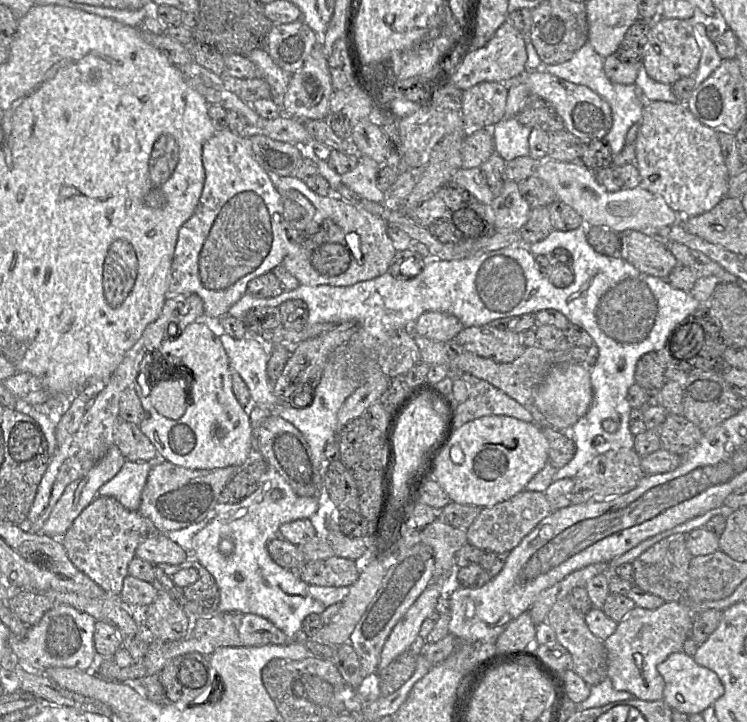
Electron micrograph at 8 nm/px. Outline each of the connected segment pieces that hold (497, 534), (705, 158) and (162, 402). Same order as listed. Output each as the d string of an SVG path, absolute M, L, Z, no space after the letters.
M523 490L512 498L492 507L482 508L474 522L466 529L467 542L482 551L508 554L520 544L544 518L553 512L545 492Z
M646 101L635 148L641 186L660 195L679 215L701 215L727 196L730 175L717 130L701 123L684 103Z
M168 379L160 380L155 385L151 391L151 402L162 416L177 420L185 413L187 397L191 397L191 392L185 382Z

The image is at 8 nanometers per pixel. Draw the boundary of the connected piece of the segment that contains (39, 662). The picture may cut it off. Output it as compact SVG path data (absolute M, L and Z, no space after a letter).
M55 604L37 624L29 626L25 637L11 634L8 644L24 669L44 673L48 668L66 667L91 672L98 661L93 640L95 624L90 614L70 605Z

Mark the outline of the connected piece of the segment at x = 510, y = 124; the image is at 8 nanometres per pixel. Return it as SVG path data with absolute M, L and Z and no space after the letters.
M515 117L504 118L491 129L494 150L505 162L528 156L532 128L522 125Z

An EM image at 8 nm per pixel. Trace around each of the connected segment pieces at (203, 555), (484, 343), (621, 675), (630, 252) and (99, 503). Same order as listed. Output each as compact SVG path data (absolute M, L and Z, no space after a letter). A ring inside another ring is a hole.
M268 467L267 470L263 473L260 478L257 490L251 494L250 496L246 497L239 503L235 504L223 504L218 503L212 514L206 520L202 529L200 529L192 538L192 556L196 558L214 577L217 587L220 593L220 601L218 605L218 613L250 613L261 616L270 622L272 622L278 629L282 630L289 638L291 639L298 639L294 641L304 641L304 637L301 637L302 632L302 623L305 617L309 614L317 613L322 614L329 606L341 603L349 594L350 587L323 587L323 586L316 586L316 585L309 585L302 581L296 572L291 570L287 570L282 568L278 564L276 564L272 558L270 557L267 545L274 539L279 537L279 529L281 525L293 522L300 519L310 519L313 517L319 508L318 504L318 497L303 497L299 496L294 492L292 487L286 482L286 480L272 467ZM275 491L280 491L280 497L277 499L273 499L273 493Z
M491 325L464 327L454 340L469 352L497 363L510 363L526 349L519 334Z
M686 601L665 602L655 610L635 606L633 610L618 623L615 632L604 642L608 660L608 678L618 691L626 691L636 699L658 701L663 699L665 682L657 671L657 665L666 660L671 654L681 652L685 641L690 637L693 626L693 612Z
M638 231L619 233L620 256L639 271L666 279L678 261L666 244L653 235Z
M97 496L74 520L61 542L77 569L104 591L119 595L137 546L156 533L154 524L138 511L125 508L113 497Z

